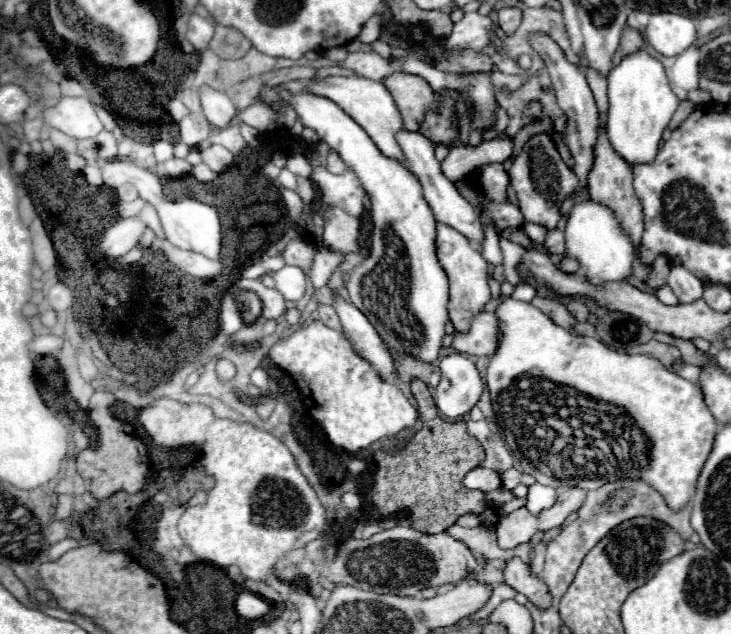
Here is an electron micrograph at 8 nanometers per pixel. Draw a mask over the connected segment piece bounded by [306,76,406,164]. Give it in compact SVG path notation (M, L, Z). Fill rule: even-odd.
M330 76L312 82L306 90L336 102L354 122L358 122L364 128L364 132L372 138L372 142L384 156L394 158L400 164L406 164L404 152L396 142L396 134L404 130L404 122L400 118L400 112L396 110L396 102L392 102L392 94L388 94L388 88L382 82L368 82L366 78L356 78L356 76Z

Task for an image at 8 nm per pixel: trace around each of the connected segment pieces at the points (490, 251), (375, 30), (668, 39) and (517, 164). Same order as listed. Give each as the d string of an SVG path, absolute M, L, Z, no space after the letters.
M486 226L484 232L486 232L486 238L484 238L484 246L482 246L482 256L488 264L500 266L502 264L502 252L500 252L500 246L498 246L498 234L490 226Z
M375 15L363 26L358 39L365 43L370 44L379 39L382 31L382 17Z
M652 14L646 26L648 44L664 56L678 56L696 42L696 26L680 14Z
M538 134L526 142L518 158L512 162L510 180L516 190L518 206L526 222L540 224L544 228L556 228L560 220L560 204L564 198L578 188L578 176L562 162L554 142L546 134Z

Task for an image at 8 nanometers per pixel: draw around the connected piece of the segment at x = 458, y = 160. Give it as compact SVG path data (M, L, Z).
M508 136L482 142L476 148L472 146L452 148L448 158L442 162L442 170L452 182L458 182L464 180L470 172L476 172L476 168L506 162L512 156L512 152L514 152L514 142Z

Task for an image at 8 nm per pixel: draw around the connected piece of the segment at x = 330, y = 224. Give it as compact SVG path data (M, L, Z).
M328 208L324 212L324 242L330 250L356 252L358 250L360 220L342 208Z

